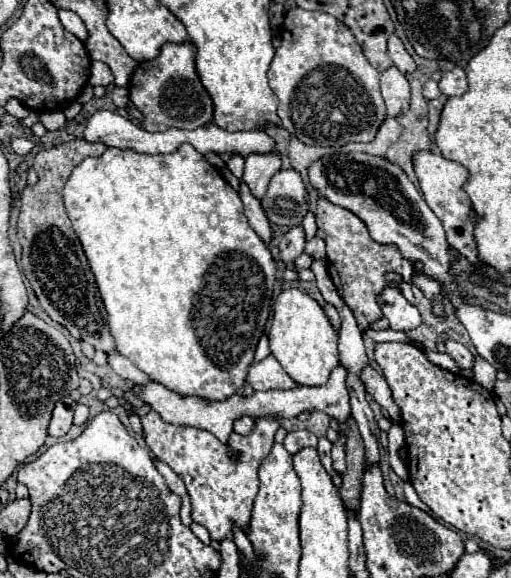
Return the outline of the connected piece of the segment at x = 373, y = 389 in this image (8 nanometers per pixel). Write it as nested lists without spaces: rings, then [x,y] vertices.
[[[367,366],[363,372],[361,372],[361,380],[365,384],[365,390],[381,404],[381,408],[385,408],[389,412],[389,416],[393,418],[393,422],[399,422],[401,420],[401,410],[397,408],[397,404],[393,402],[391,398],[391,390],[383,378],[383,374],[375,372],[371,366]]]

